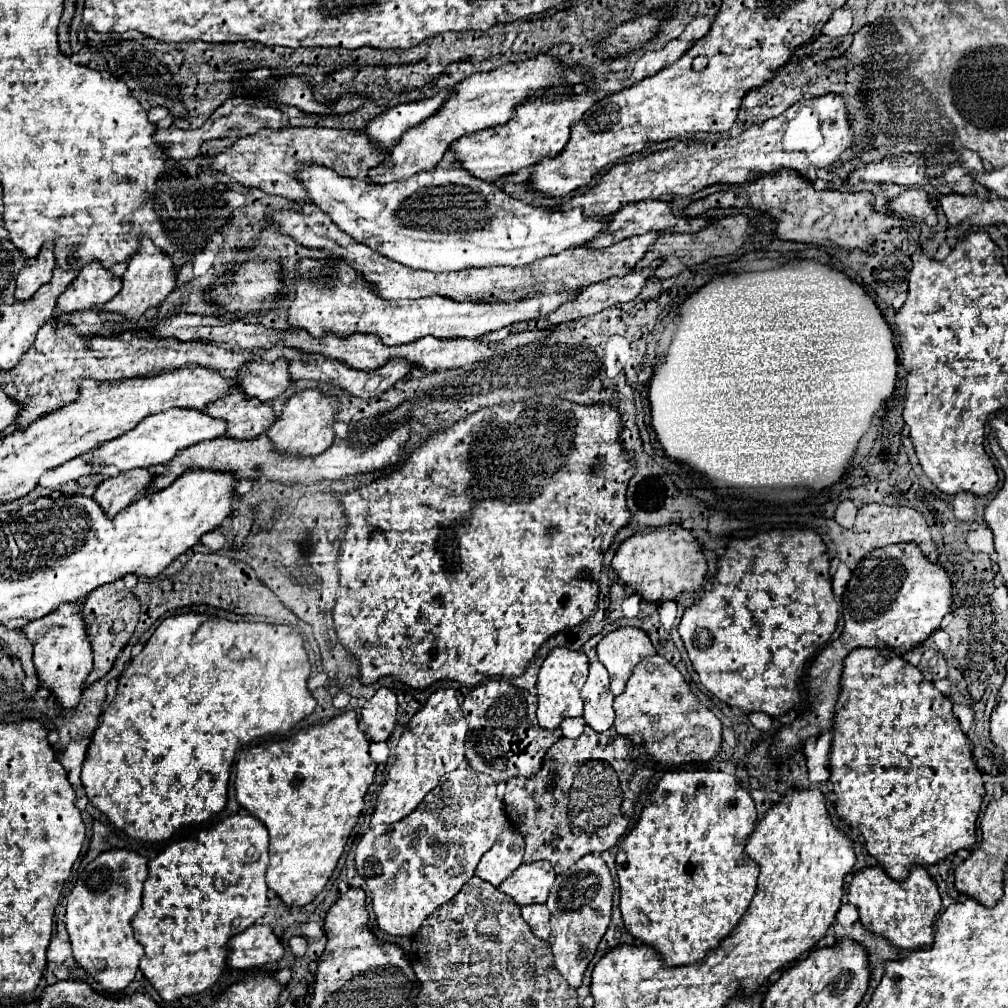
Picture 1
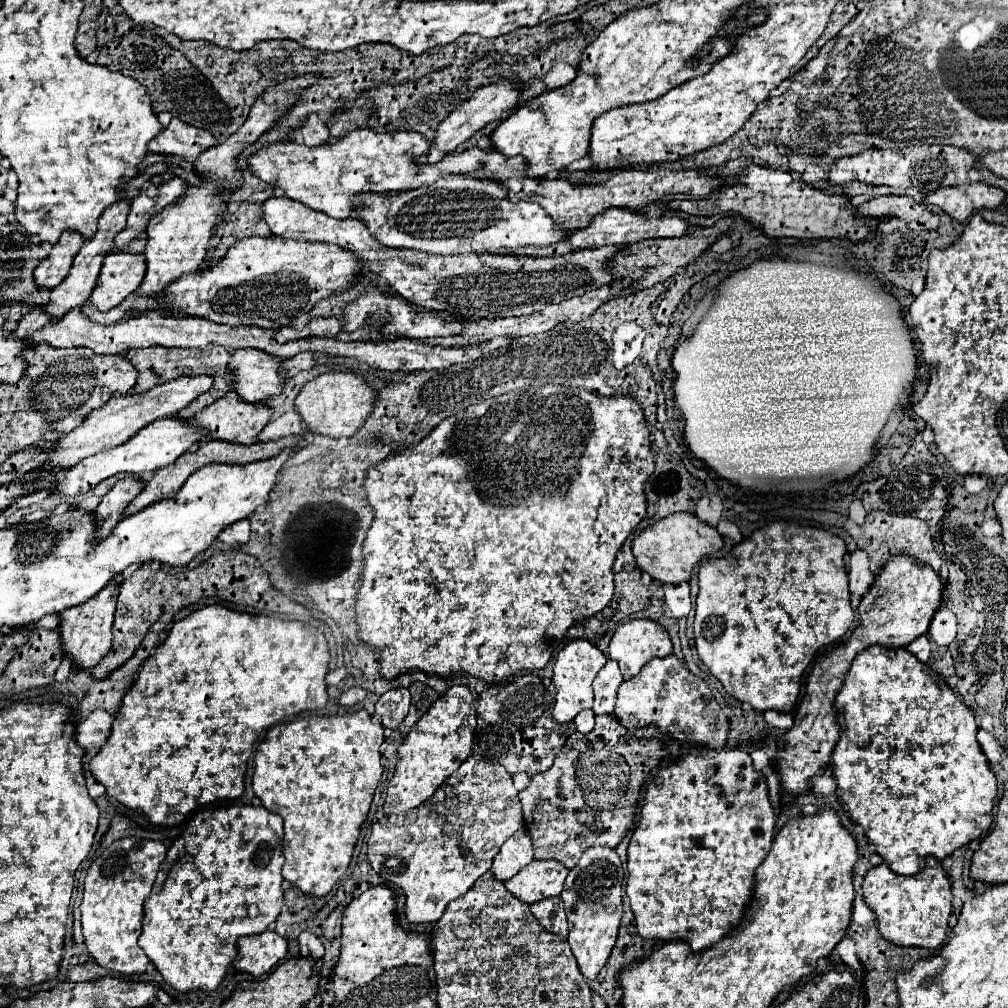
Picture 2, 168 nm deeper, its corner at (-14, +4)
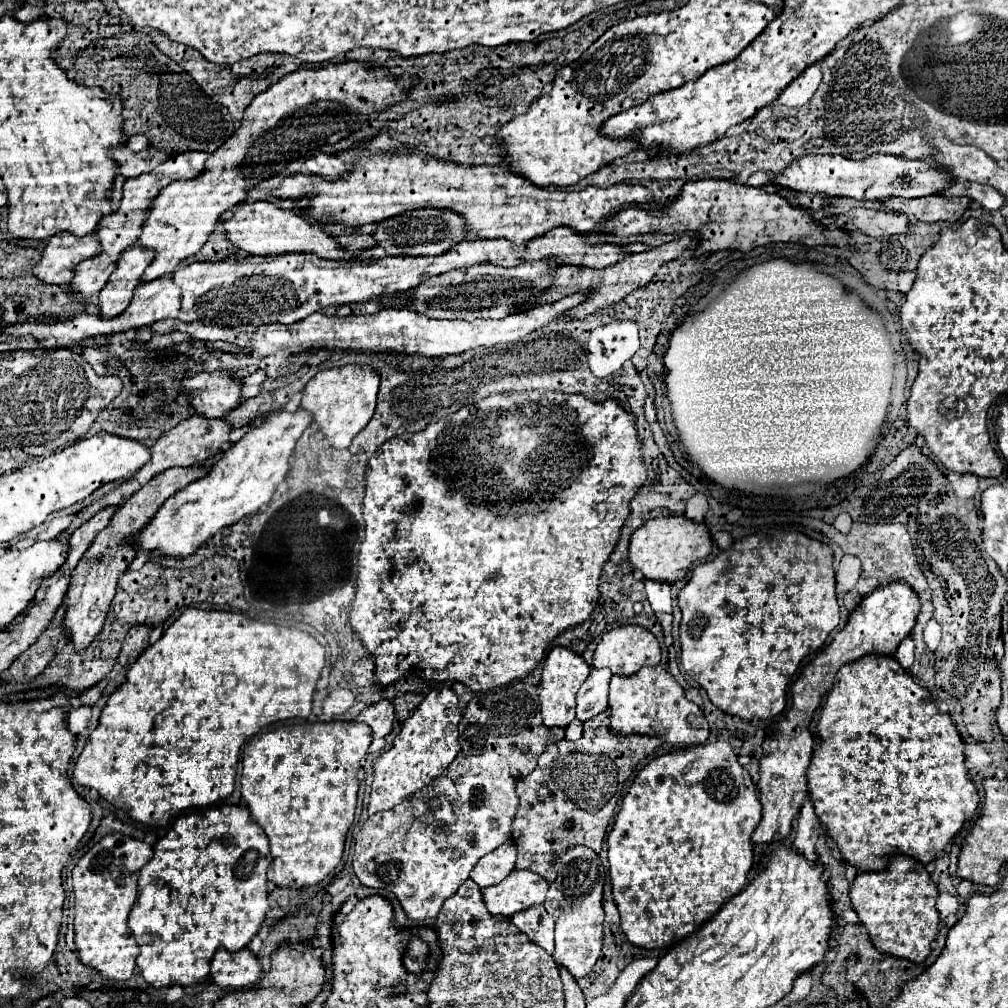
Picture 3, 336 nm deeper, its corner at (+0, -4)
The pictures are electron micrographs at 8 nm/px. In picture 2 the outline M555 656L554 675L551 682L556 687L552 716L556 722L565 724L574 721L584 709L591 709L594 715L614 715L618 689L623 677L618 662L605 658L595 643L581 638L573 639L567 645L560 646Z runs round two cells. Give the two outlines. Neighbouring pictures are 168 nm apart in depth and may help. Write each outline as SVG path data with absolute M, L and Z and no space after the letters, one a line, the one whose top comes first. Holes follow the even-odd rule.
M585 638L573 639L567 645L560 647L558 655L555 656L554 675L551 678L556 687L552 716L556 722L565 724L573 722L581 710L593 708L593 682L599 670L606 664L607 658L595 643Z
M608 659L593 682L594 715L614 715L618 689L623 677L618 662Z

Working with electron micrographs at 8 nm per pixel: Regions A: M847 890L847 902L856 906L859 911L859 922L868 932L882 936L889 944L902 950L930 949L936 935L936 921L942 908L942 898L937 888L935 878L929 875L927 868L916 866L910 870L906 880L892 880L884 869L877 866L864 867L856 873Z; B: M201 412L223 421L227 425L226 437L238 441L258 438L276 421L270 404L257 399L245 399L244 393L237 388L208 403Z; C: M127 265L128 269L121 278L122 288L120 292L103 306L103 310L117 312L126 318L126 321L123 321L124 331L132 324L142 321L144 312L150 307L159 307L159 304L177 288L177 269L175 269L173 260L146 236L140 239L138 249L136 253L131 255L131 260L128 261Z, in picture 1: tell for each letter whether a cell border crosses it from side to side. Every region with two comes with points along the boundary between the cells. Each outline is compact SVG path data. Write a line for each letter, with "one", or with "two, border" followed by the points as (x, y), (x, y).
A: one
B: one
C: one

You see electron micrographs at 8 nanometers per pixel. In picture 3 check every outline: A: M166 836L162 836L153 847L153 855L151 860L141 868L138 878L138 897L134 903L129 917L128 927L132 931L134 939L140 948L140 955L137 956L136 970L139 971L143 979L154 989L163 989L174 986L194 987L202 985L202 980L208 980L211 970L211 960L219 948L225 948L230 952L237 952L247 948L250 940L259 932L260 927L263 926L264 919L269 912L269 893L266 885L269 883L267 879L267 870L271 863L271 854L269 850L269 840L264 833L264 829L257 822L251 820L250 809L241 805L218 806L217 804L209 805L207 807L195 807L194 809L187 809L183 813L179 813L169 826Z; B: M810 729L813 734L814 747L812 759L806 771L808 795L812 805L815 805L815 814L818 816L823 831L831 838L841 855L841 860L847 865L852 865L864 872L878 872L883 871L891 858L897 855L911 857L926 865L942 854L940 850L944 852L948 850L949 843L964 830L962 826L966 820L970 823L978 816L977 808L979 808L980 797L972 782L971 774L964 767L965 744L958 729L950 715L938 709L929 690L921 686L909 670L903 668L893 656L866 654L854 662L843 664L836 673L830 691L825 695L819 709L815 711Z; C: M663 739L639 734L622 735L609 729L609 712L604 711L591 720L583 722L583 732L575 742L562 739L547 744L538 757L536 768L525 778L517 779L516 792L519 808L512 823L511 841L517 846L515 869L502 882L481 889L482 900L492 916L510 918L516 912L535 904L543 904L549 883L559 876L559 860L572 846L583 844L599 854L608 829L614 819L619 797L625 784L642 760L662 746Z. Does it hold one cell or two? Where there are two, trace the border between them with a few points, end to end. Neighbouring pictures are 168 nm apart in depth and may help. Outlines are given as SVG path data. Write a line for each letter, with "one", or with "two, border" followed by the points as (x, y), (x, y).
A: one
B: one
C: two, border (515, 869), (533, 871), (548, 883)

